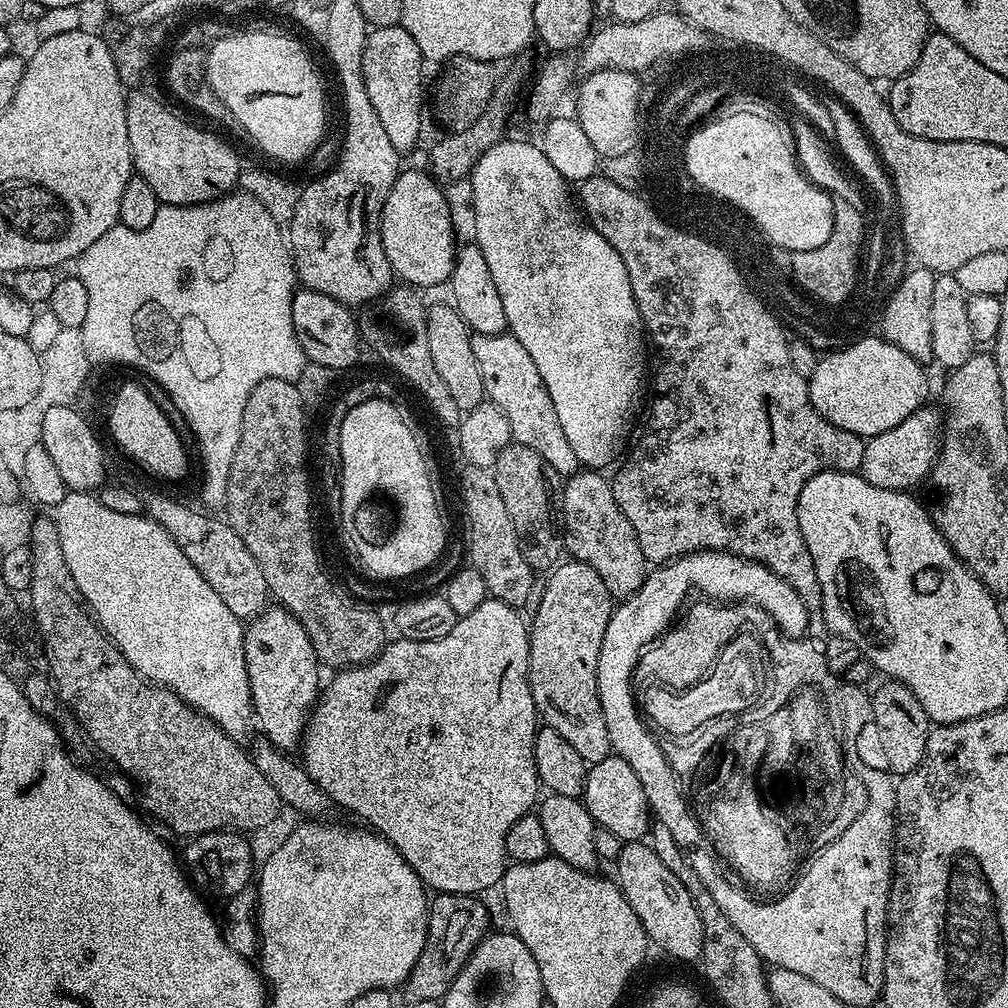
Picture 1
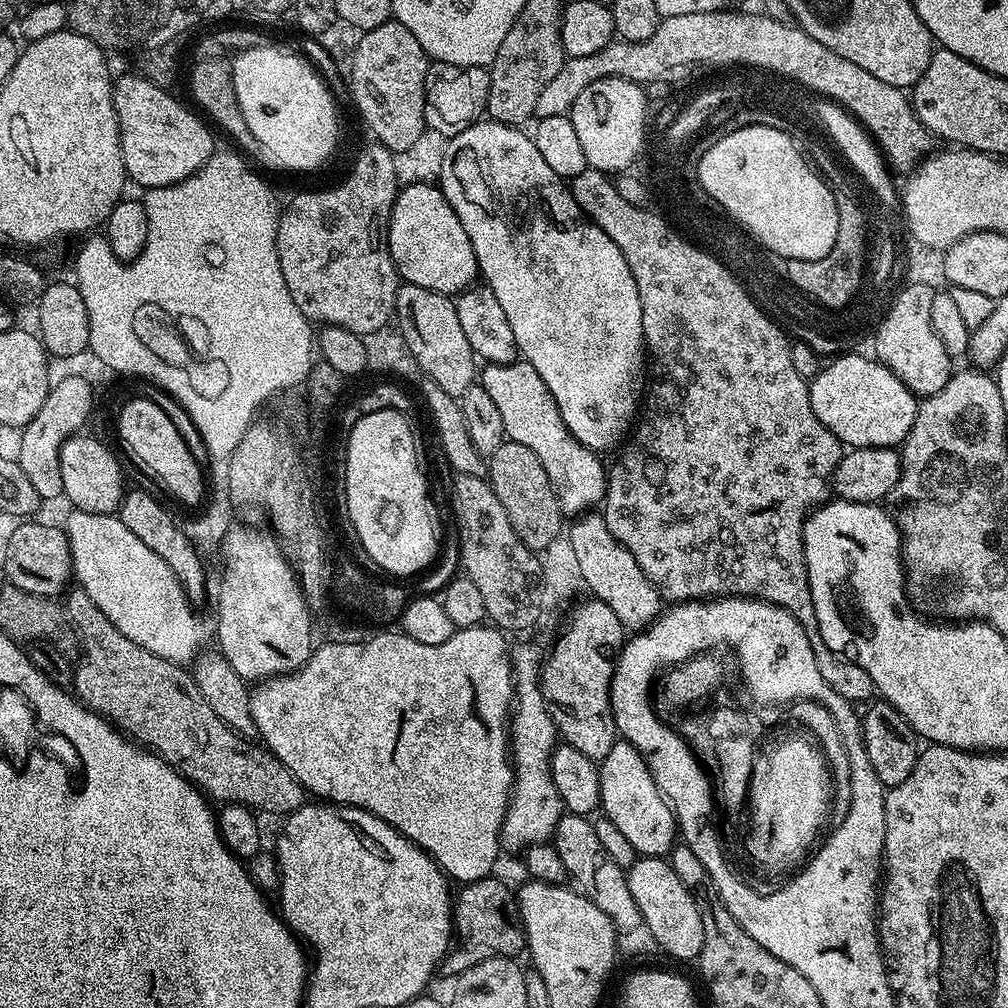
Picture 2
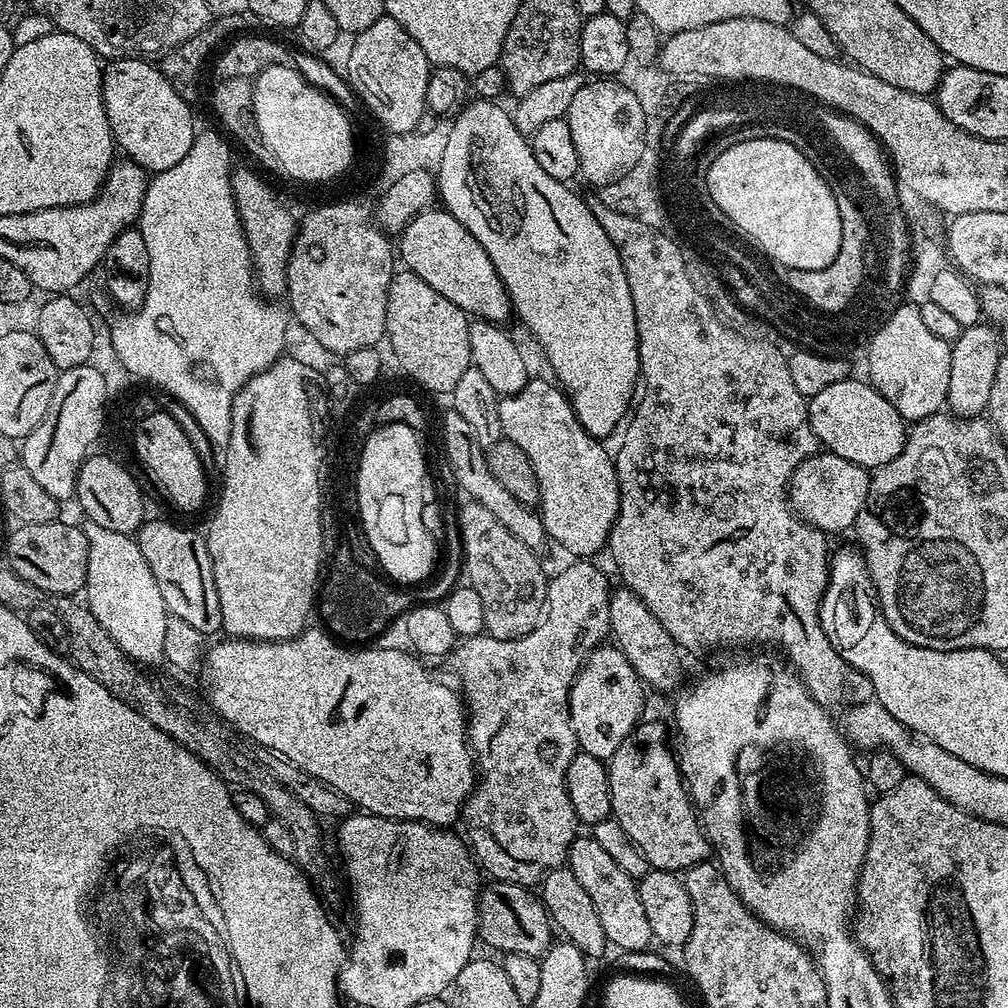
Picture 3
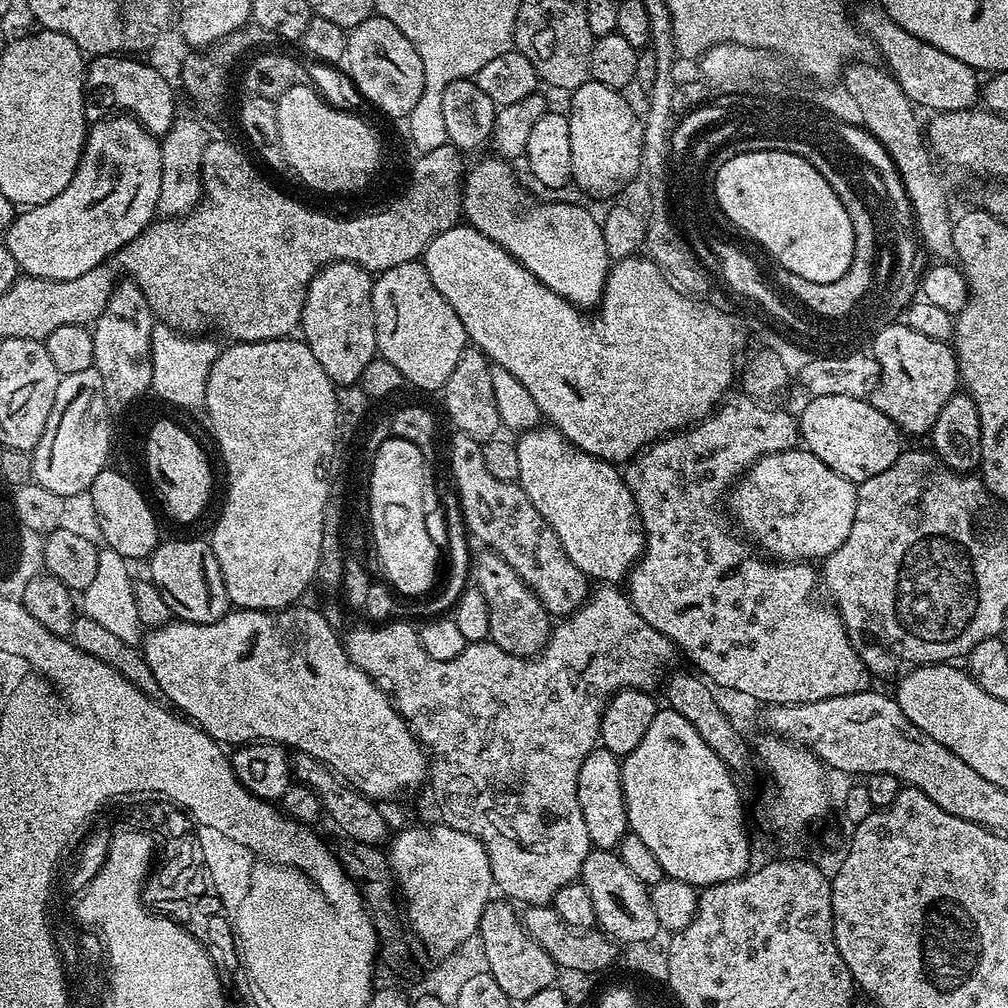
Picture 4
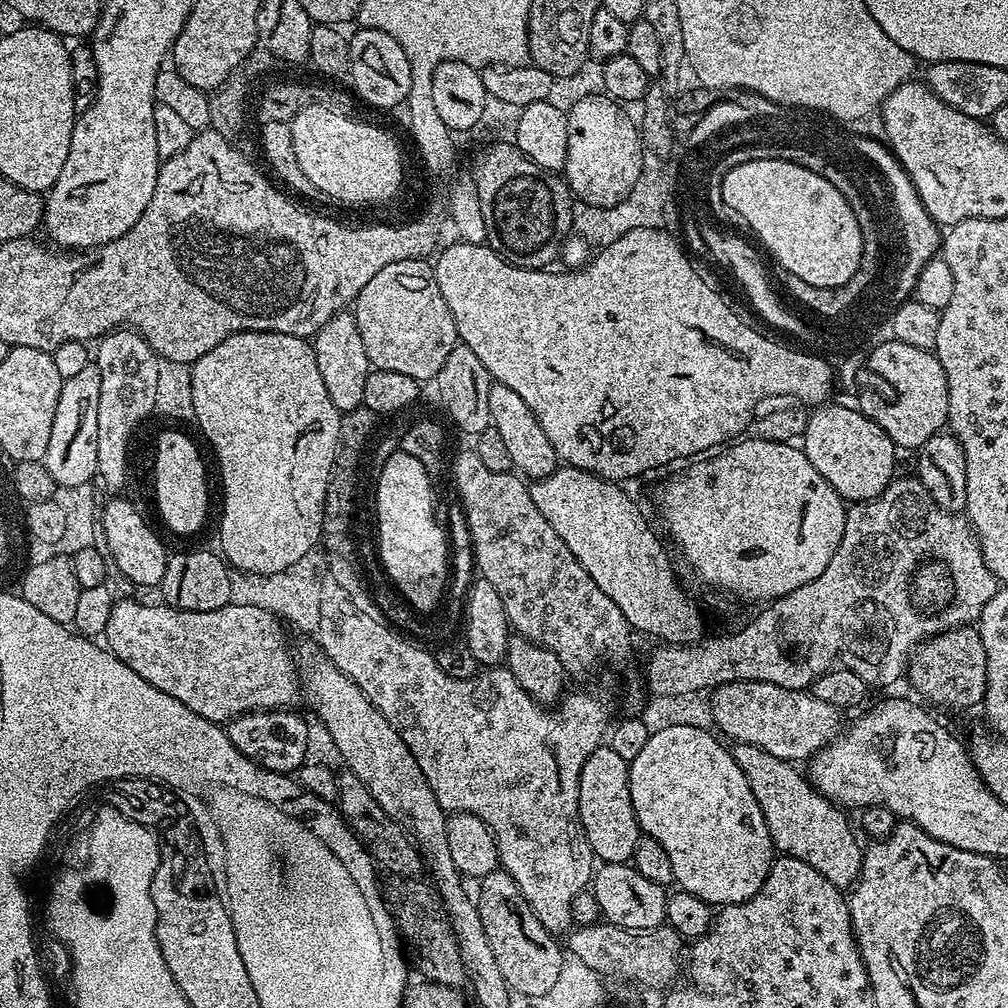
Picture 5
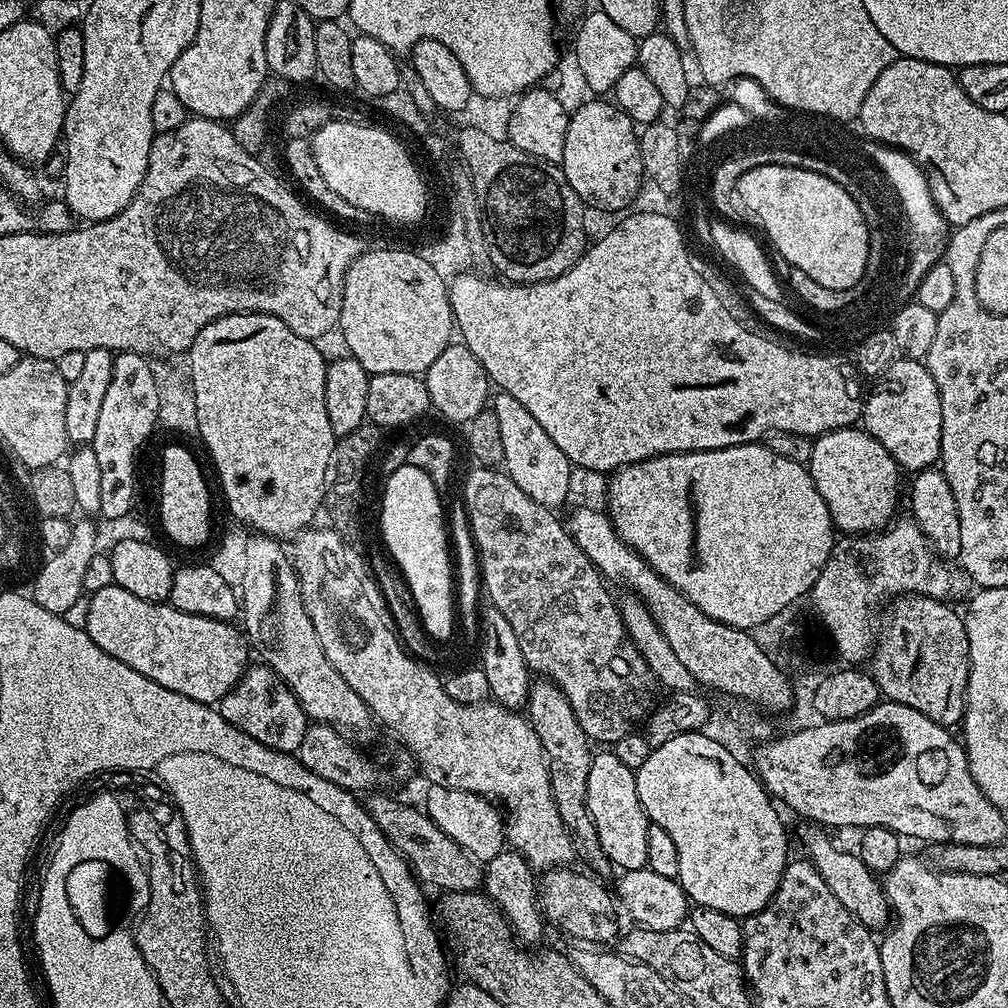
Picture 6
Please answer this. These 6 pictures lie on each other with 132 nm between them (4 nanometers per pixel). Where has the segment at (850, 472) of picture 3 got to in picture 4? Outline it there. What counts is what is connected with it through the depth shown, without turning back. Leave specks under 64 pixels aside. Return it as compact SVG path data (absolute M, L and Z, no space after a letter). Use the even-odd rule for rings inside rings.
M803 447L787 448L785 452L769 452L768 455L761 456L735 481L730 492L732 516L740 523L739 531L761 553L781 562L820 562L834 554L834 550L838 550L842 542L846 542L850 526L854 526L856 489L857 485L842 478L842 474L837 474L835 470L830 470L826 462L814 458L814 454Z

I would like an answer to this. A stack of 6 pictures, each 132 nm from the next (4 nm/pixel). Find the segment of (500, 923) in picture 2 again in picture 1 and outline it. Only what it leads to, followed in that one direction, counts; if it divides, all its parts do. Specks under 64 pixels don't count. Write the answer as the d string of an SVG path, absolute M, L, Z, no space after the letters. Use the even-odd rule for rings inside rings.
M449 892L437 895L428 909L428 933L426 946L402 985L402 993L409 1005L427 1000L443 1001L454 978L470 958L477 944L484 939L488 928L488 912L483 899L476 896L455 896Z

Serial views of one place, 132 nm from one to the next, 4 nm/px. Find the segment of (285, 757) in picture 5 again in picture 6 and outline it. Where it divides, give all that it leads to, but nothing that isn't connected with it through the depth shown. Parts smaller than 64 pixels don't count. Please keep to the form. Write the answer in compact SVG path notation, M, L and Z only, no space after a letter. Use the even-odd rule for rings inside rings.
M263 662L253 663L245 671L232 691L220 699L218 710L226 722L238 726L238 730L250 734L250 738L258 738L258 742L262 742L262 746L270 746L270 750L299 753L302 738L310 727L308 716L290 686L286 686L284 679Z

